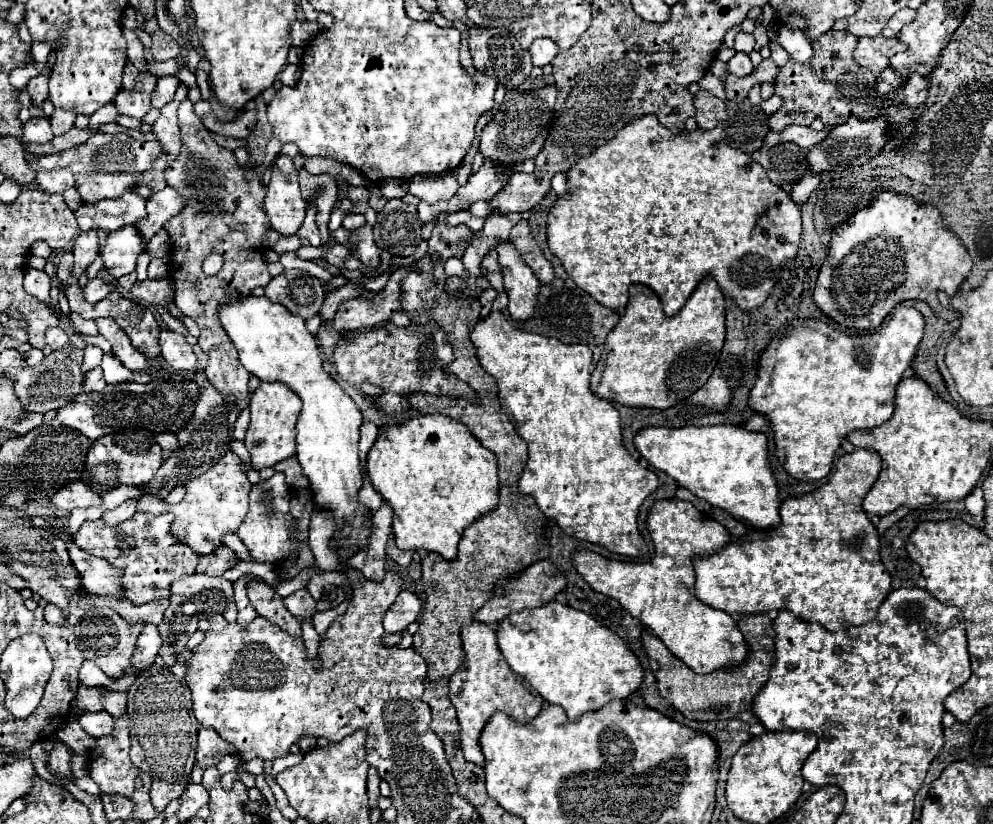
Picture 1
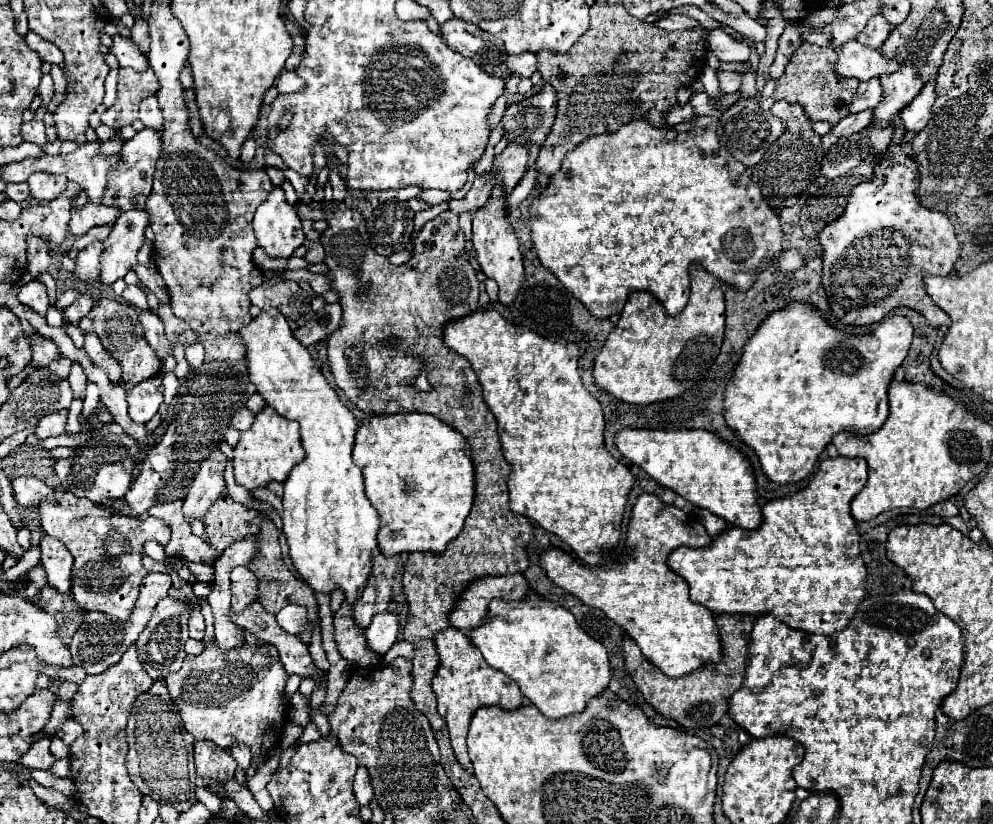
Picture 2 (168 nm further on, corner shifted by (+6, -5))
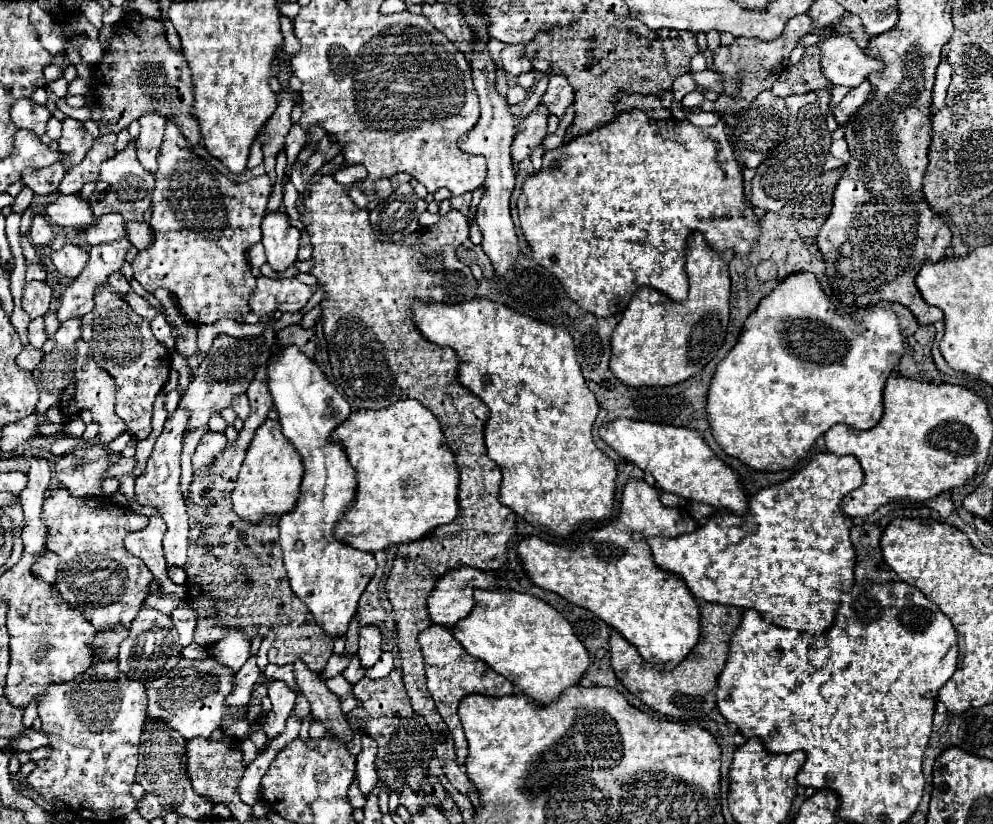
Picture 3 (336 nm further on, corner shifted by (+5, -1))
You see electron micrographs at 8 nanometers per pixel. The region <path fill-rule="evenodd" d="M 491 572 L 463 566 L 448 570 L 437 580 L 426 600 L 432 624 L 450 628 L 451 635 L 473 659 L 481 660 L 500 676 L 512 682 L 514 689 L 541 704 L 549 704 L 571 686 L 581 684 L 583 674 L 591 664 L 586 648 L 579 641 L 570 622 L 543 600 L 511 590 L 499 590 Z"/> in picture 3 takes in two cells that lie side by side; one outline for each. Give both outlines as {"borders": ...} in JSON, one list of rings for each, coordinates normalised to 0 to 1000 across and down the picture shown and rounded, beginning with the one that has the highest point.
{"borders":[[[[466,687],[451,692],[429,728],[432,752],[454,763],[474,744],[478,715],[498,716],[499,706],[494,694],[481,689]]],[[[478,715],[474,744],[454,761],[454,771],[476,800],[484,801],[504,820],[516,828],[518,836],[545,854],[553,854],[575,833],[585,830],[587,818],[595,806],[590,786],[583,778],[574,755],[547,728],[515,716]]]]}

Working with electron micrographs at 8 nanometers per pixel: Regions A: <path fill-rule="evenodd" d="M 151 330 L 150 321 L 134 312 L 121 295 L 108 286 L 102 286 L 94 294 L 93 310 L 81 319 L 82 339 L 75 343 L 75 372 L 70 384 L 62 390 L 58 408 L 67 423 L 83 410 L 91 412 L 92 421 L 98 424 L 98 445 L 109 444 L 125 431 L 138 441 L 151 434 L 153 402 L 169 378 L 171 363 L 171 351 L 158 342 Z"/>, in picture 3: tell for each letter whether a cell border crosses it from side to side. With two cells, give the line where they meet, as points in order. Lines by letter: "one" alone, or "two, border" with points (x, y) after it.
A: two, border (81, 339), (87, 344), (94, 361), (114, 382), (114, 413), (125, 425), (126, 430)

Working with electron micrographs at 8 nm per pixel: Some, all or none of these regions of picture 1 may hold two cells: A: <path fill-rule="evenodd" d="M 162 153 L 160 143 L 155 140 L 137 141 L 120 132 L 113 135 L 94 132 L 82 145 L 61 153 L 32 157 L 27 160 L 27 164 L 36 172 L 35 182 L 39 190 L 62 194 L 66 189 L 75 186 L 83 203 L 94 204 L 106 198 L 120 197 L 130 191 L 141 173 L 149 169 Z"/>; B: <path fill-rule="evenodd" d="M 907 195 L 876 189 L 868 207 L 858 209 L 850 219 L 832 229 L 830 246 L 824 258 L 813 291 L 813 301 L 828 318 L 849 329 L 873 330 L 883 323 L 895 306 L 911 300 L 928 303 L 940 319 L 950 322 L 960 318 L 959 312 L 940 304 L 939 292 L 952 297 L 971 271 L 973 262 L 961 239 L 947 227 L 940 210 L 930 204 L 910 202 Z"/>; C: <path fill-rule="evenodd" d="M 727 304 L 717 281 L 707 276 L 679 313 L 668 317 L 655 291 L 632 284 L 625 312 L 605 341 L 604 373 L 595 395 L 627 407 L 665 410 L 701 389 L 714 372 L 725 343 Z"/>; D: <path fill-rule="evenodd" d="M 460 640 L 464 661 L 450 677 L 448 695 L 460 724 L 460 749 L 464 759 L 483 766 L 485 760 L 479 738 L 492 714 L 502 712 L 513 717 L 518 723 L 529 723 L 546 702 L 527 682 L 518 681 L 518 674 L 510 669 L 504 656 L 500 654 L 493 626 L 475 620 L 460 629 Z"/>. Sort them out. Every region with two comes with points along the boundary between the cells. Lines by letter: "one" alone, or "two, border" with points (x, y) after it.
A: two, border (36, 172), (41, 168), (49, 170), (56, 167), (66, 167), (72, 173), (75, 185)
B: one
C: one
D: one

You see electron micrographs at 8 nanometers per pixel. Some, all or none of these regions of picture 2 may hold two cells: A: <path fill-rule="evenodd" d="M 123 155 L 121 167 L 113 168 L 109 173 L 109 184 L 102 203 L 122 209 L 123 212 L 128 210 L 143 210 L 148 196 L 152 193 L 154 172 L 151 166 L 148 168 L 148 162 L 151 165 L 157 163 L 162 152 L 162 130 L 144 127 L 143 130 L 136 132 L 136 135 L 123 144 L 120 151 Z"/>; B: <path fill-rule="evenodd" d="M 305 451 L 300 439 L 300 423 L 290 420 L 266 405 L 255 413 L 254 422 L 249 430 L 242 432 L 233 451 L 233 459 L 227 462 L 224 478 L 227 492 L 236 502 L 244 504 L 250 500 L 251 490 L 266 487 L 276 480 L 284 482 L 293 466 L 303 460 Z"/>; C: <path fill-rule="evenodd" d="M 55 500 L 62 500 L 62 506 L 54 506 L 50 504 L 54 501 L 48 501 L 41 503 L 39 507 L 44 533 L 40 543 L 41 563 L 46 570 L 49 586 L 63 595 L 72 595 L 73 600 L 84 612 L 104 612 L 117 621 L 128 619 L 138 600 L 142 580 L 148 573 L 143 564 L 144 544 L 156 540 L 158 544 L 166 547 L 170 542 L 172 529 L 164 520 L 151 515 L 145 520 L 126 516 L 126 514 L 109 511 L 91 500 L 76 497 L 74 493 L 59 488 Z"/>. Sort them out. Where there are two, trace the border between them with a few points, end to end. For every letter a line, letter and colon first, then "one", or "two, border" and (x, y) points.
A: one
B: two, border (231, 461), (234, 479), (249, 491)
C: two, border (44, 534), (56, 537), (73, 557), (71, 594)

